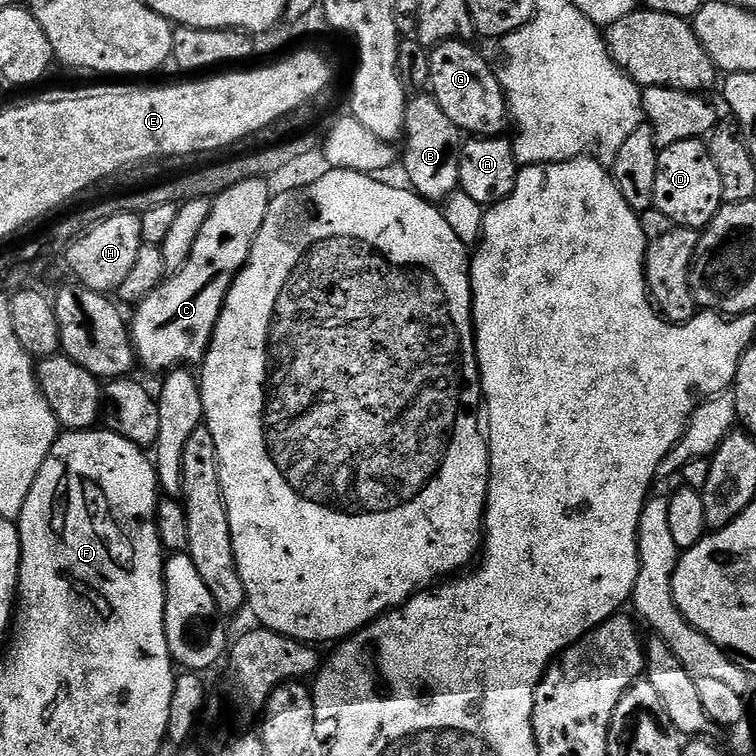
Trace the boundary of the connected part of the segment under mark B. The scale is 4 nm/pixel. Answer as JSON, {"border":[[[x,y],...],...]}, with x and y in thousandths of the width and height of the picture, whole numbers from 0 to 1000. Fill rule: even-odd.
{"border":[[[560,122],[544,128],[540,135],[537,151],[534,152],[534,189],[537,188],[536,196],[532,196],[532,216],[534,217],[538,229],[542,231],[542,241],[545,243],[545,251],[554,255],[557,261],[563,265],[573,267],[585,267],[589,266],[593,261],[597,259],[601,254],[604,253],[608,242],[608,200],[614,192],[614,180],[608,173],[608,169],[601,167],[595,156],[586,149],[585,143],[581,140],[577,130],[567,123]]]}

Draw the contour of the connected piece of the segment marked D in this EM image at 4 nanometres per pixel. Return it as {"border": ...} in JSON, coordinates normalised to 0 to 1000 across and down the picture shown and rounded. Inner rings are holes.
{"border":[[[930,184],[892,188],[892,193],[872,197],[870,235],[865,235],[865,272],[881,288],[892,288],[909,302],[930,304],[950,283],[955,274],[958,258],[955,257],[955,235],[950,235],[950,220],[944,220],[944,209],[939,209],[939,198]]]}

